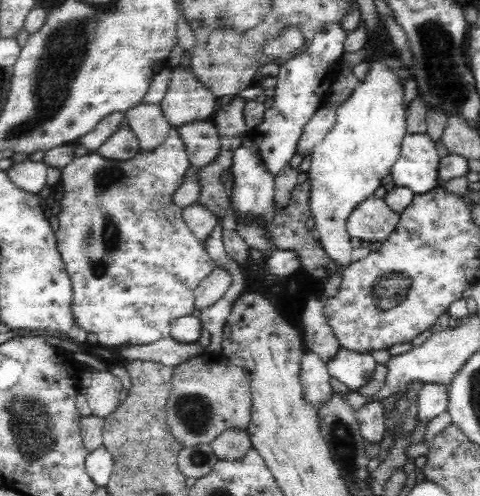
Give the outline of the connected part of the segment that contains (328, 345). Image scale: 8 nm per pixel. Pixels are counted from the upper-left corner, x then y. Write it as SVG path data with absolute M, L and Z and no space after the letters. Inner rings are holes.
M310 296L301 313L303 348L310 350L327 364L338 350L339 342L326 323L322 298Z

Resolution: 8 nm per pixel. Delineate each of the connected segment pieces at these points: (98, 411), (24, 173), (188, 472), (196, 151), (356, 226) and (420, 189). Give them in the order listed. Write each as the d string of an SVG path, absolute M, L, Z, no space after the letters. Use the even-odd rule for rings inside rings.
M109 369L106 371L92 370L91 384L87 387L87 399L92 415L106 418L112 414L122 400L122 383Z
M28 159L25 162L14 163L6 171L6 175L16 188L28 194L40 195L47 192L47 168L42 162L32 162Z
M198 444L198 446L184 446L181 448L177 463L179 469L188 478L202 478L212 472L218 462L210 444Z
M211 121L184 124L177 130L192 166L199 169L218 160L222 142Z
M372 196L353 208L346 228L351 238L382 243L398 224L399 214L384 199Z
M406 134L401 155L390 167L395 187L408 188L414 195L426 194L437 188L439 157L437 144L424 134Z

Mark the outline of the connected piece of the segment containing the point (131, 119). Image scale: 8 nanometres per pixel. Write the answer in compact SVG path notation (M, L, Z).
M140 103L126 110L125 114L130 131L140 141L140 153L150 153L166 141L171 125L164 117L160 105Z

